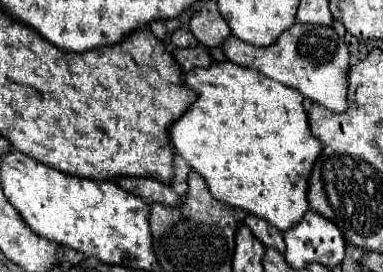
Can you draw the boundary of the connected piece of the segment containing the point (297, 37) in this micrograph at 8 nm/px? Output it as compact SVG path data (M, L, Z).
M295 23L291 29L283 31L281 37L269 47L253 47L237 37L229 37L221 49L229 61L255 69L269 79L293 87L313 103L319 103L337 113L347 109L347 73L351 69L351 55L333 27Z

